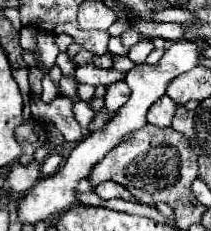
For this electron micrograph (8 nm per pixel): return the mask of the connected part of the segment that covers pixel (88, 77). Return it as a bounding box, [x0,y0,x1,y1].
[76,64,124,86]

